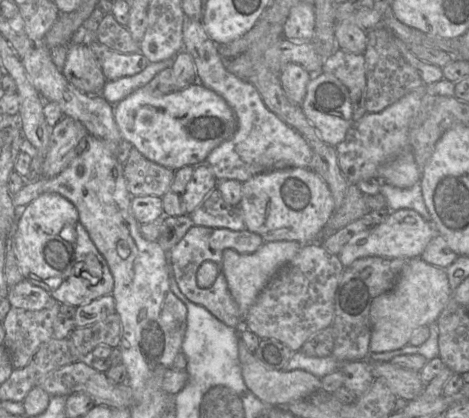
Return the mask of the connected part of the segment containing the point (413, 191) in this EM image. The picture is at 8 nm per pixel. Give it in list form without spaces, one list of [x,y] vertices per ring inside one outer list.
[[[416,183],[406,189],[394,187],[389,184],[381,184],[380,194],[386,198],[389,210],[413,209],[433,226],[432,217],[423,199],[420,183]]]

